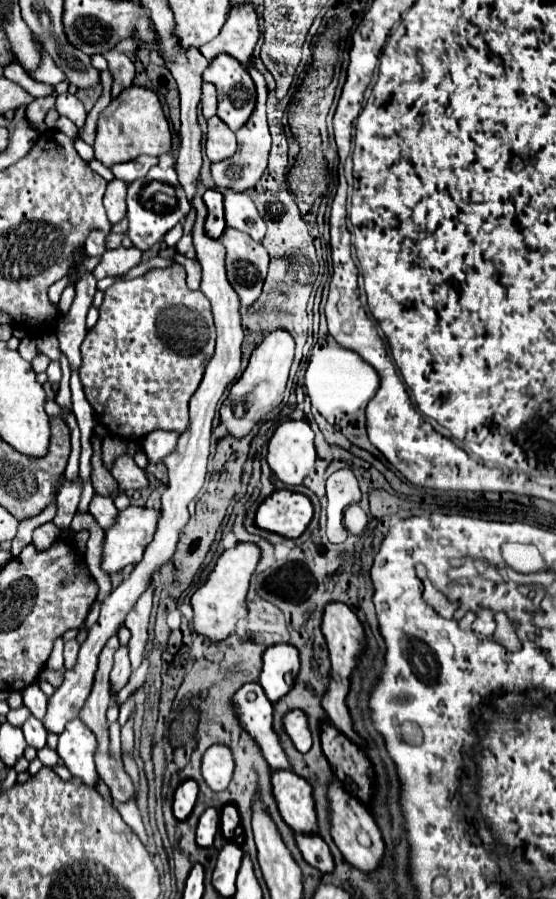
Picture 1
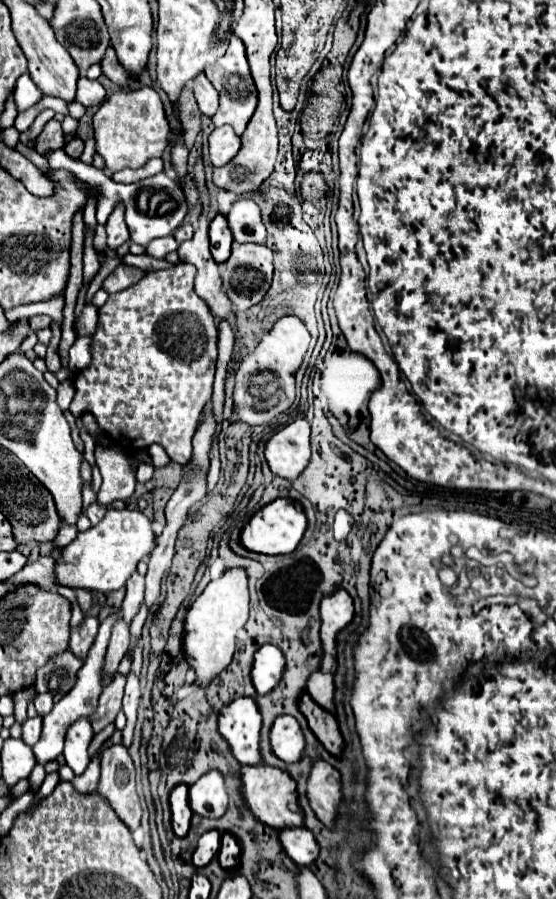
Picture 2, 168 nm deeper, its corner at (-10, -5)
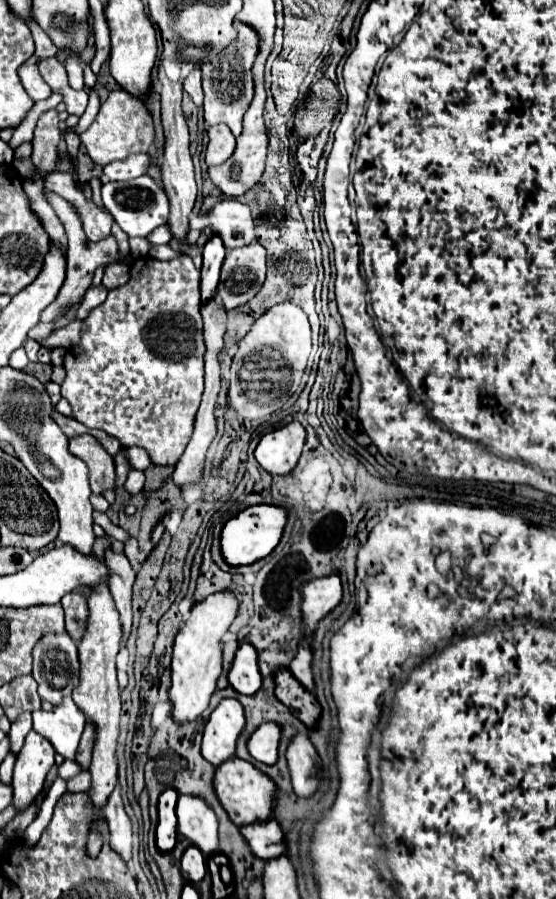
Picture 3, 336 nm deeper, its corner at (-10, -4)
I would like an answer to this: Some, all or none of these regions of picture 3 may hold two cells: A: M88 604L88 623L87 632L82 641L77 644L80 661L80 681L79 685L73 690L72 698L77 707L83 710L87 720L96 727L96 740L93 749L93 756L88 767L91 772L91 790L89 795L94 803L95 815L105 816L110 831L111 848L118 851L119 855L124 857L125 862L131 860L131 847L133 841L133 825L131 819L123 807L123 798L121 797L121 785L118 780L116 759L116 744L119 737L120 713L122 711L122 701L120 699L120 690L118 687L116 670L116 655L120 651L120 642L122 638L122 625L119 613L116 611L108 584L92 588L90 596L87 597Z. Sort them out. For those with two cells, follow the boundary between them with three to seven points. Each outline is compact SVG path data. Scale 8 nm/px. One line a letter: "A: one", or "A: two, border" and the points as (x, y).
A: two, border (117, 779), (106, 801), (100, 808), (101, 814)

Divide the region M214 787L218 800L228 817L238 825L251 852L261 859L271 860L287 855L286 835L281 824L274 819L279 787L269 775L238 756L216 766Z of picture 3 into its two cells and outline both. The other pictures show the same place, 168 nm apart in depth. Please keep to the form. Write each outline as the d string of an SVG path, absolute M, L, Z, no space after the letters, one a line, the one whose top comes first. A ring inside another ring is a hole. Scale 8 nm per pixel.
M238 756L216 766L214 787L228 817L239 828L274 818L279 787L269 775Z
M272 818L264 823L252 823L240 827L251 852L261 859L271 860L287 855L286 835L283 834L281 824Z

